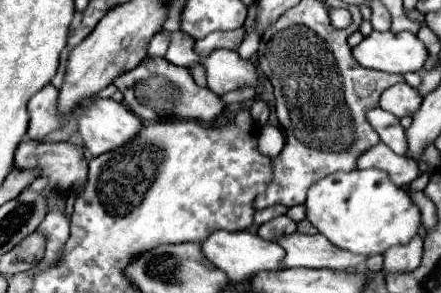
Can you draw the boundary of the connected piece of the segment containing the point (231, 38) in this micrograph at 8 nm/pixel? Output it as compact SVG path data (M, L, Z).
M244 28L240 30L230 30L230 32L212 32L210 36L202 38L196 42L196 52L206 56L208 52L216 48L228 48L228 50L238 50L240 42L244 38Z

